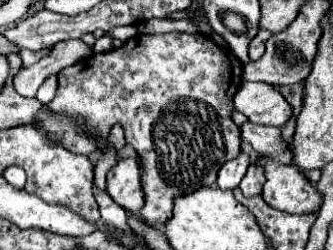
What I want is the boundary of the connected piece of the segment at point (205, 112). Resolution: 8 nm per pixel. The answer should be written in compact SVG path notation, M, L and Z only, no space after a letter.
M180 31L164 33L164 35L138 35L138 39L132 37L132 39L128 39L128 41L126 41L122 47L118 47L118 49L110 49L110 51L106 51L106 53L94 53L94 55L90 55L88 59L82 59L82 61L78 61L76 65L70 65L70 67L66 67L64 71L60 71L60 73L58 73L58 93L56 93L54 101L44 107L44 111L40 113L40 117L38 117L32 125L44 129L44 131L48 133L48 137L52 137L54 141L60 141L60 145L64 145L66 149L70 149L70 151L74 151L74 153L84 153L84 155L88 155L88 153L92 153L92 151L98 149L98 143L96 143L94 139L90 139L86 133L82 133L82 131L78 129L76 121L58 121L58 119L52 119L48 113L52 111L52 113L64 113L64 115L68 115L68 117L84 117L84 119L88 121L88 125L96 127L102 135L108 133L108 129L110 129L114 123L120 123L120 125L124 127L128 145L132 145L132 147L136 149L138 157L140 157L140 163L142 163L142 183L144 183L144 193L146 193L146 205L142 207L140 217L142 217L146 223L156 225L156 223L168 221L168 217L172 215L172 199L174 199L176 195L190 193L190 191L200 189L200 187L204 187L204 185L214 185L220 167L222 167L226 161L238 157L238 153L240 153L240 143L242 143L242 141L240 141L240 127L232 121L232 113L236 111L236 107L232 105L232 97L234 97L236 91L240 89L240 85L242 85L242 63L240 63L240 59L238 59L238 57L232 57L232 53L228 53L228 49L216 45L216 43L214 43L210 37L206 37L206 35L200 35L200 33L190 35L190 33L180 33Z

